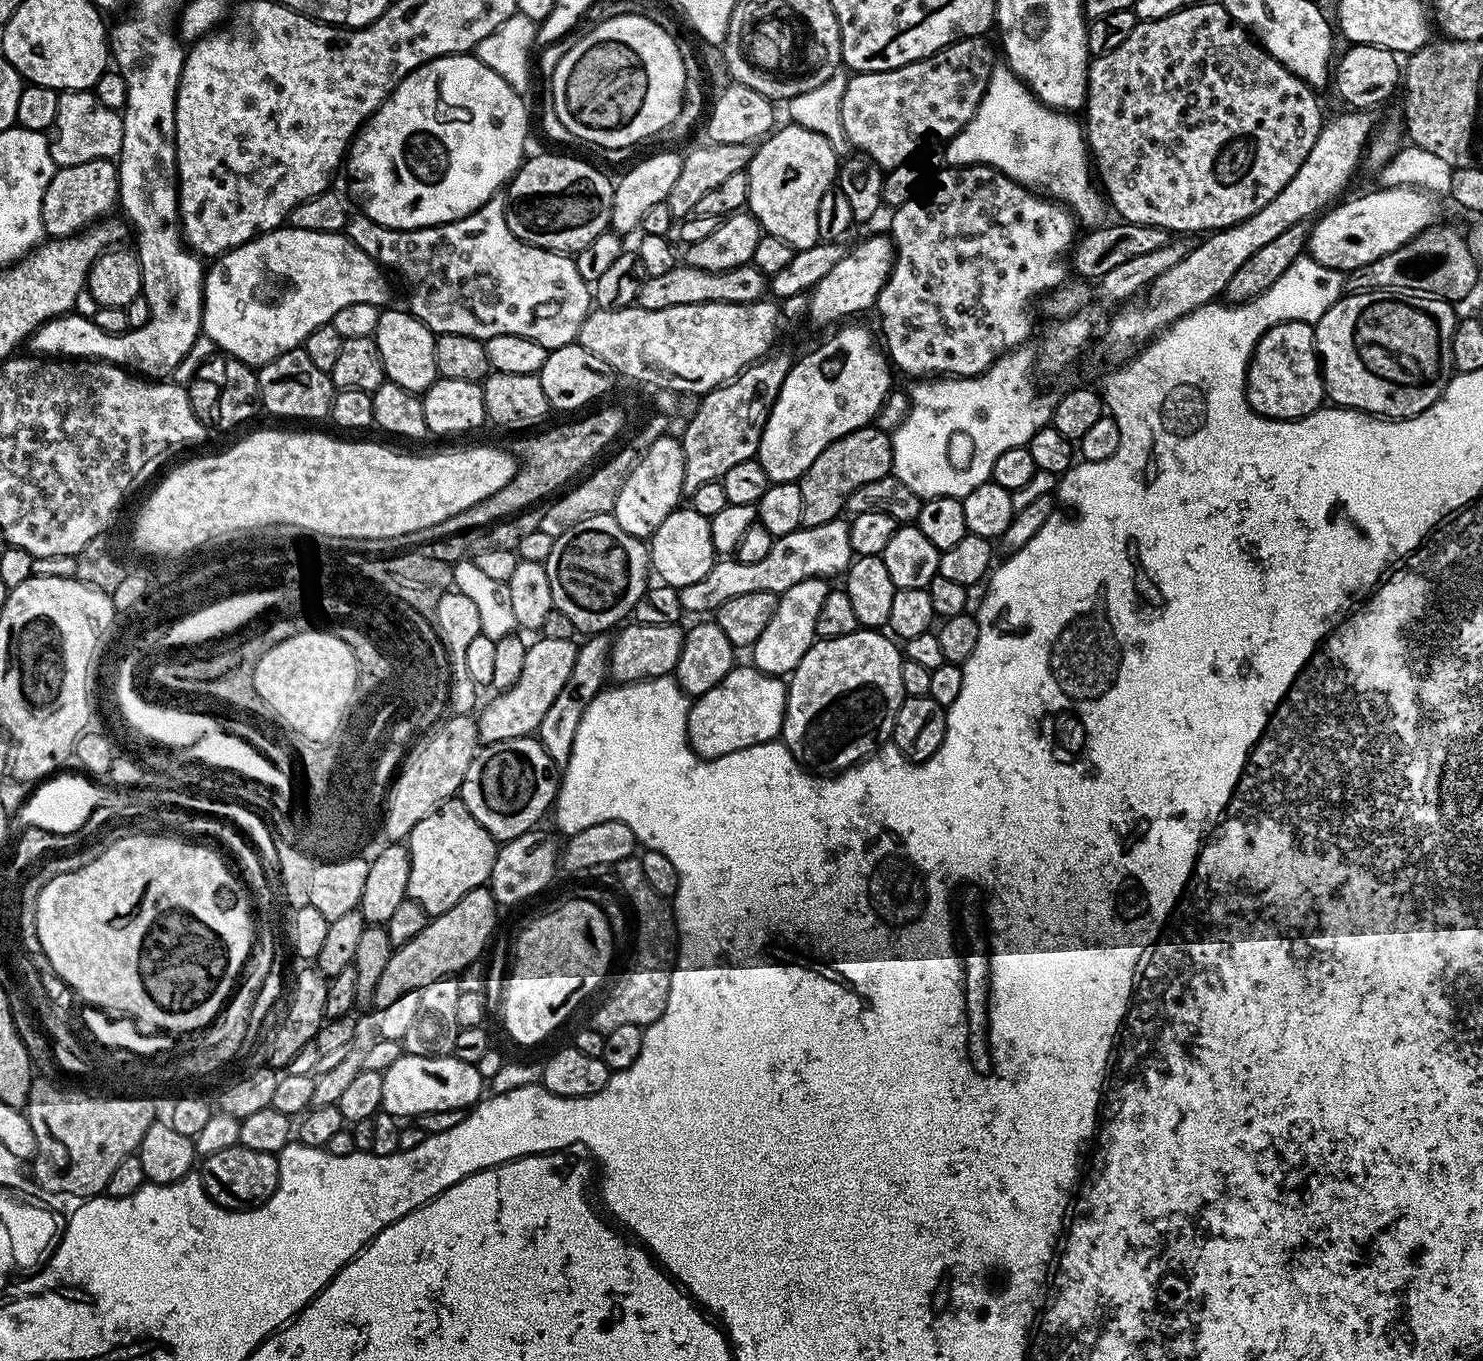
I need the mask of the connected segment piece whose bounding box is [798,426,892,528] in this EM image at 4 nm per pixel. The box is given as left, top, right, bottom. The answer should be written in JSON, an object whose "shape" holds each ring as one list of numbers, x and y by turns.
{"shape":[[874,426,859,428,826,446,810,470,806,470,798,483,802,490,802,525,822,526,837,519,845,511,850,494,866,482,878,482,878,478,889,475,892,471,892,437,889,433]]}

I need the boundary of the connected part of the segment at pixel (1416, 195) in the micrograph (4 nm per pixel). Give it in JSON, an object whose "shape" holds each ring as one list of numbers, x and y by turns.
{"shape":[[1385,187,1379,191,1356,196,1346,204,1337,203,1329,209,1330,219,1311,225,1306,248,1312,259,1347,274,1382,258,1387,252,1398,250,1398,246,1410,242,1429,227,1432,208,1427,195,1413,187]]}

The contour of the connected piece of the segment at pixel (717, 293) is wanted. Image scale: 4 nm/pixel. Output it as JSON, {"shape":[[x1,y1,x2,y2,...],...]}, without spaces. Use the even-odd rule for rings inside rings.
{"shape":[[683,262,666,274,645,276,636,295,635,307,646,310,670,310,670,306,694,306,706,302,726,302,727,304,753,304,766,292,766,277,751,263,725,272,698,270]]}

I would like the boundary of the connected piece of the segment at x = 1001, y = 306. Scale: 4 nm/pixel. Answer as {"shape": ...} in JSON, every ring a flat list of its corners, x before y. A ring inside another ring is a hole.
{"shape":[[966,164,963,166,944,166,936,177,929,179,917,191,916,195,901,204,891,213,892,232,890,239,894,245,892,273,882,286,874,305,874,312,880,315,880,332,886,355,897,369,901,368,912,378,943,378,945,376,977,376,1001,356,1012,352,1015,348,1027,345,1028,335,1032,332,1032,312,1028,309,1028,300,1059,287,1065,283,1066,253,1073,247,1072,220,1074,216,1065,205,1051,199,1039,200,1035,191,1029,190,1017,180,1011,180,1007,174,988,164]]}

